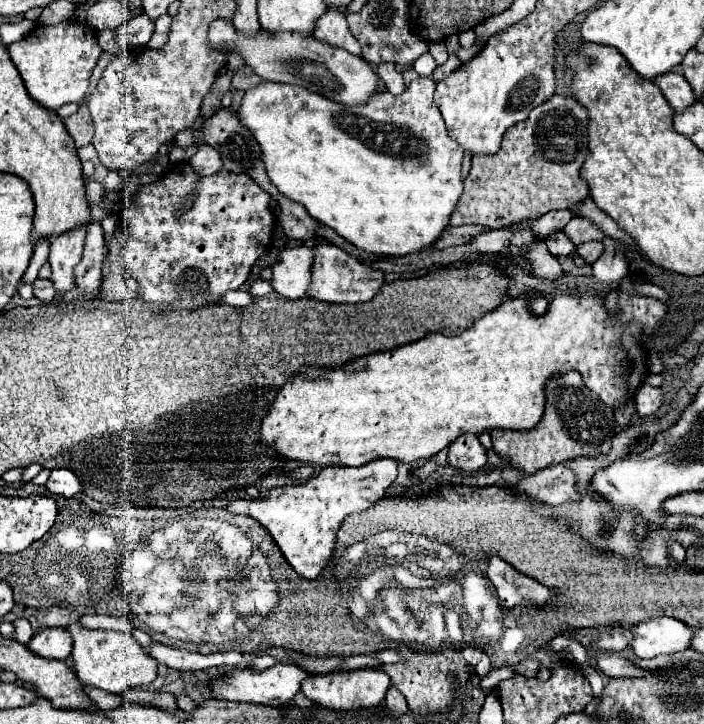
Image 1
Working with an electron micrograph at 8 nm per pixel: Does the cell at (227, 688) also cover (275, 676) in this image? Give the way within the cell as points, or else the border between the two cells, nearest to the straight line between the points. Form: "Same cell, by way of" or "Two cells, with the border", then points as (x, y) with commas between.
Same cell, by way of (258, 691), (273, 677)

